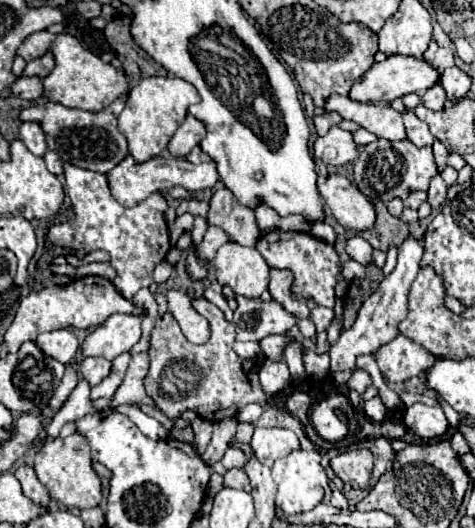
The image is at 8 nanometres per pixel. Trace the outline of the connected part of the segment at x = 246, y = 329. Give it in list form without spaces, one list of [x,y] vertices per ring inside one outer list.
[[[240,297],[236,301],[238,309],[234,311],[234,321],[232,321],[236,329],[236,341],[260,341],[268,335],[282,335],[296,325],[296,317],[276,301],[264,303],[260,299],[246,299],[246,297]]]

